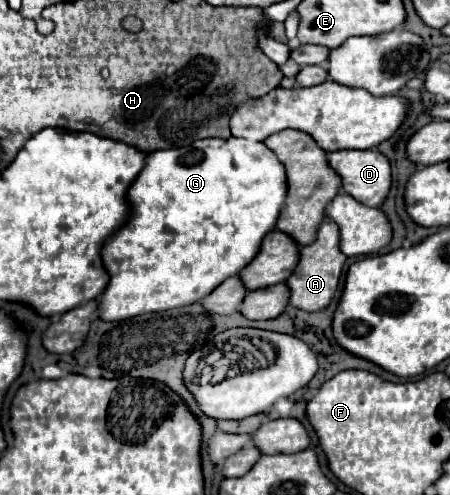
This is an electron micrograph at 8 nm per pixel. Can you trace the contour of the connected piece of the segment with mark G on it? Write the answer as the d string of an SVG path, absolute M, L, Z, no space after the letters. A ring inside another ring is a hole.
M234 136L228 140L206 138L200 142L194 142L192 146L186 146L186 148L172 148L172 150L160 150L160 152L148 154L144 170L138 174L136 182L128 190L128 198L130 198L130 204L134 206L134 214L124 224L124 228L120 228L112 238L108 238L108 242L102 248L102 260L110 274L110 282L108 282L110 290L108 288L104 290L104 294L100 298L100 308L98 308L98 316L102 320L128 320L132 316L140 316L146 312L162 312L162 310L200 302L208 296L208 292L212 292L216 286L220 286L228 276L236 276L238 272L242 272L260 252L264 236L276 228L278 216L286 206L288 180L286 180L284 164L280 160L276 160L276 154L264 142L250 142L250 140L234 138Z

